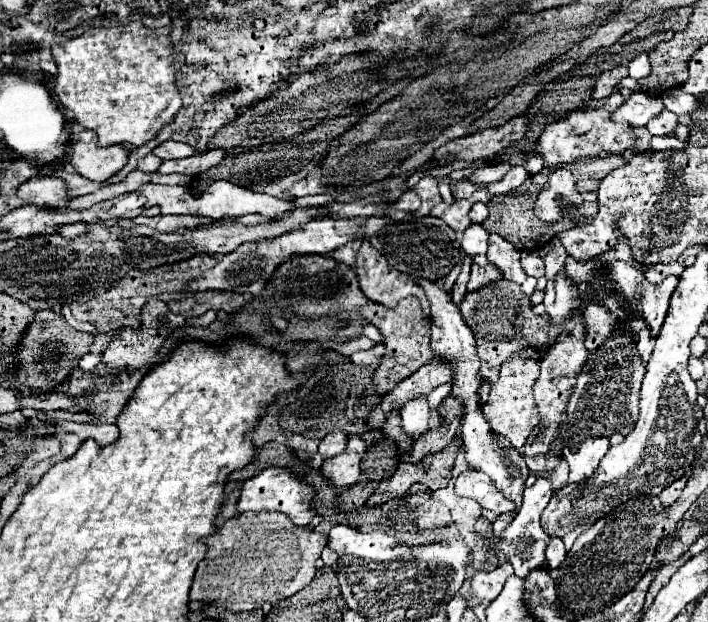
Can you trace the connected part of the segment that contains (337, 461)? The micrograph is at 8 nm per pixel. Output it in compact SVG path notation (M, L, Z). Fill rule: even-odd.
M352 436L342 454L324 460L320 474L338 488L352 486L360 476L360 460L364 450L366 450L366 442L360 436Z

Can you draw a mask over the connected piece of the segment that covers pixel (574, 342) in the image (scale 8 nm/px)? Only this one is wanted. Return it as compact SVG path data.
M574 318L566 324L558 344L546 352L546 356L540 360L540 376L534 384L534 396L536 396L536 408L540 412L540 424L536 426L536 434L530 434L530 438L524 444L526 456L538 456L546 454L552 448L552 442L558 434L558 426L562 422L562 412L566 410L570 392L576 384L576 376L580 374L582 366L588 360L588 350L584 348L584 322L582 318Z

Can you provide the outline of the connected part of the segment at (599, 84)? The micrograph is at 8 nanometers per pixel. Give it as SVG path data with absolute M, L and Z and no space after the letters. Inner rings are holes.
M624 64L620 66L614 66L612 70L606 70L602 72L598 78L596 78L596 84L594 84L594 90L592 90L592 98L606 98L612 94L612 90L616 88L616 84L628 76L628 68Z

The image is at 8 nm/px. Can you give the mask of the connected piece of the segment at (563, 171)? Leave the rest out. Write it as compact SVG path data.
M565 167L556 168L535 201L534 213L542 221L557 222L565 217L563 205L578 207L583 203L576 178Z

